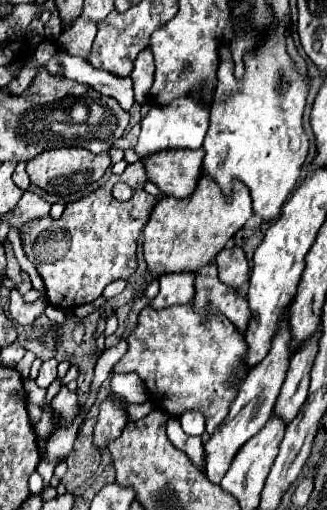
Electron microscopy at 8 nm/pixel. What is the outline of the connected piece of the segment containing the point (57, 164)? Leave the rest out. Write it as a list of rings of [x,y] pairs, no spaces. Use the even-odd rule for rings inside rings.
[[[57,148],[57,150],[41,152],[33,160],[29,160],[27,162],[27,174],[31,178],[31,184],[43,188],[45,192],[51,192],[51,194],[57,194],[57,196],[67,196],[67,194],[79,192],[81,182],[83,182],[83,188],[95,184],[105,174],[105,170],[109,166],[111,166],[109,152],[93,154],[85,148]],[[75,188],[79,188],[79,190],[75,190]]]

